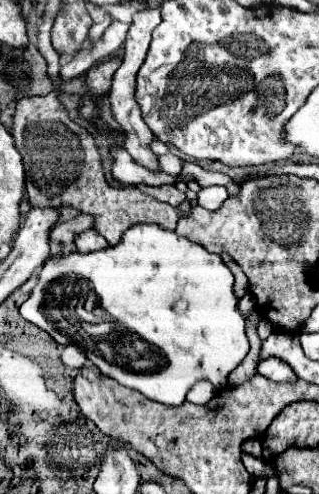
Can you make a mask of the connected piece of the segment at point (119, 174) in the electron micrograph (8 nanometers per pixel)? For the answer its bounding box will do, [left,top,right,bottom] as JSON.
[109,145,196,187]

